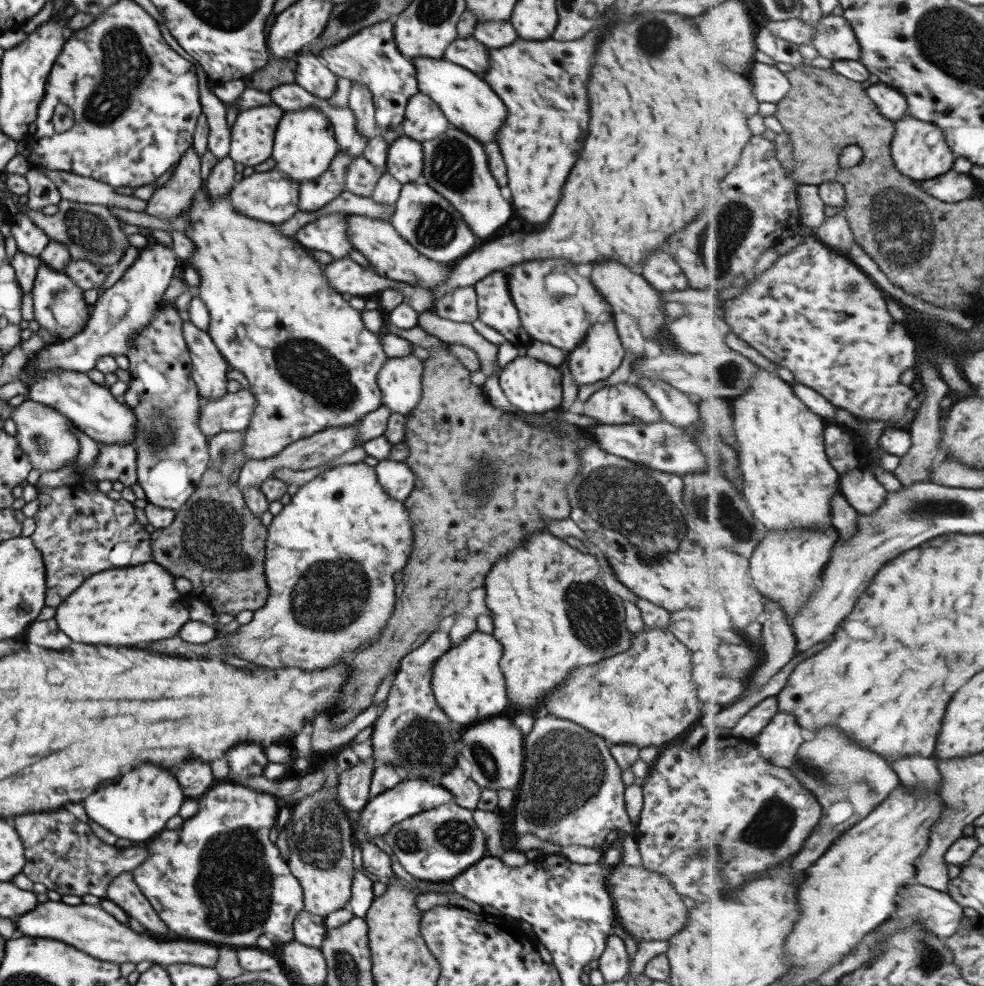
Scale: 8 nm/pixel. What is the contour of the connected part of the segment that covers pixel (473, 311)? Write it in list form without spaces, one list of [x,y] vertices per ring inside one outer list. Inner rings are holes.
[[[473,286],[456,288],[445,296],[435,300],[430,311],[440,318],[452,320],[452,322],[469,322],[479,318],[476,294]]]

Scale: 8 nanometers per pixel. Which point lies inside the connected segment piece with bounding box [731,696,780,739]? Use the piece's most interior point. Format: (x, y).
(753, 724)

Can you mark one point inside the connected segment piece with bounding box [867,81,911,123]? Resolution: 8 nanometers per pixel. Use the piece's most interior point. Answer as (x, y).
(892, 102)

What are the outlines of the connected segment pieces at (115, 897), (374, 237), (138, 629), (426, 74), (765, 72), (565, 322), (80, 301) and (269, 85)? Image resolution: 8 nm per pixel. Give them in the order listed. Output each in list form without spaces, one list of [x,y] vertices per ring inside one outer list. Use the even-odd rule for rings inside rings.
[[[132,871],[122,872],[110,881],[107,886],[106,899],[118,904],[129,918],[131,917],[142,924],[149,934],[160,939],[162,936],[168,936],[170,930],[166,928],[166,924],[153,910],[152,904],[142,894],[134,880]]]
[[[349,214],[349,238],[354,250],[361,252],[373,266],[375,272],[383,277],[412,287],[416,284],[420,289],[434,289],[440,286],[452,272],[452,266],[447,263],[432,260],[420,254],[406,239],[402,238],[389,222],[374,218],[365,218],[358,214]]]
[[[153,560],[90,576],[56,610],[58,628],[82,644],[138,644],[172,638],[190,620],[188,604],[174,590],[174,578]]]
[[[420,56],[411,62],[416,71],[419,92],[426,94],[440,107],[451,126],[476,138],[485,147],[496,142],[496,136],[506,122],[508,110],[504,102],[492,92],[492,88],[482,78],[478,78],[478,74],[446,58],[436,60]]]
[[[756,62],[750,76],[760,102],[773,102],[778,105],[792,92],[793,84],[786,74],[786,68],[779,64]]]
[[[534,260],[534,262],[524,262],[518,266],[512,266],[506,272],[508,272],[508,280],[510,280],[508,287],[512,301],[520,313],[522,326],[528,336],[533,340],[557,346],[563,351],[575,349],[585,339],[588,329],[603,319],[608,311],[613,310],[596,291],[592,280],[576,274],[574,266],[568,264],[566,260]],[[554,268],[558,268],[560,274],[566,274],[568,278],[574,280],[574,284],[576,284],[574,294],[566,294],[562,298],[552,298],[546,293],[544,278]]]
[[[44,262],[38,266],[36,280],[33,284],[31,294],[33,297],[34,320],[40,324],[48,334],[57,338],[58,342],[68,340],[76,334],[80,334],[86,326],[90,313],[88,304],[84,300],[82,290],[64,272],[56,272]]]
[[[294,57],[285,61],[281,58],[276,61],[270,58],[267,67],[261,68],[251,75],[246,75],[242,79],[248,89],[269,92],[272,88],[284,84],[284,82],[286,84],[295,83],[296,68],[297,63]]]

